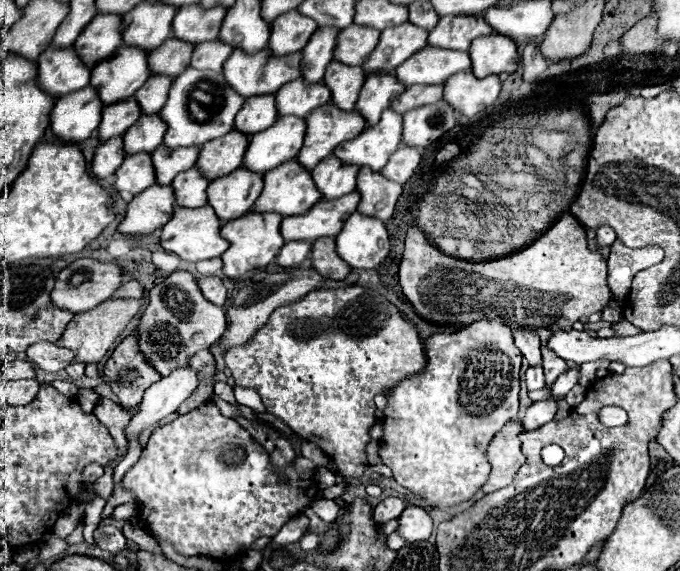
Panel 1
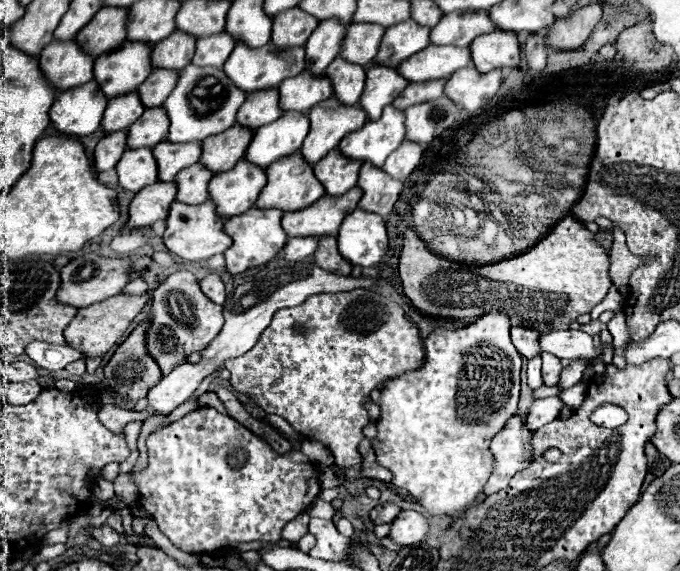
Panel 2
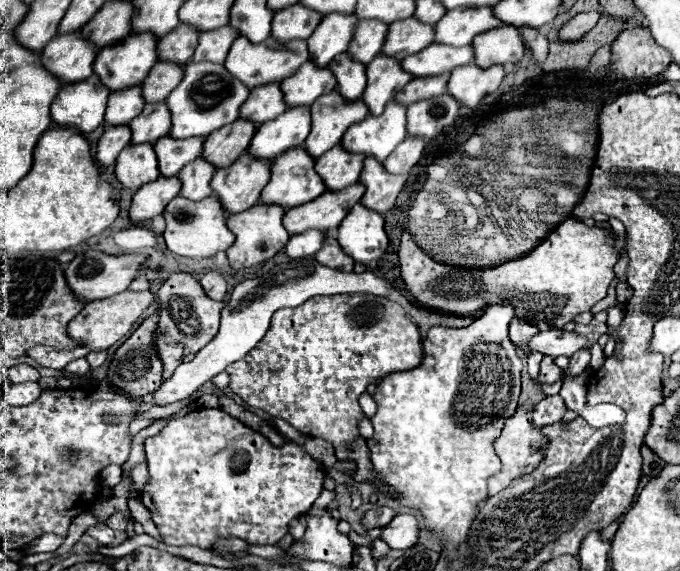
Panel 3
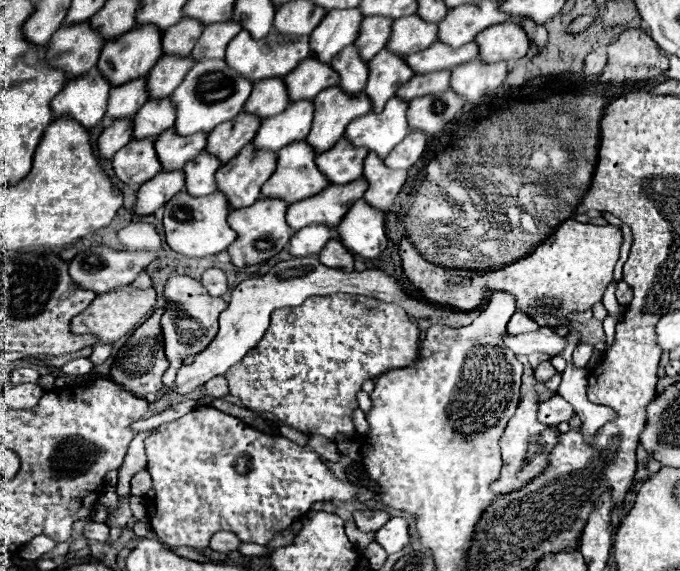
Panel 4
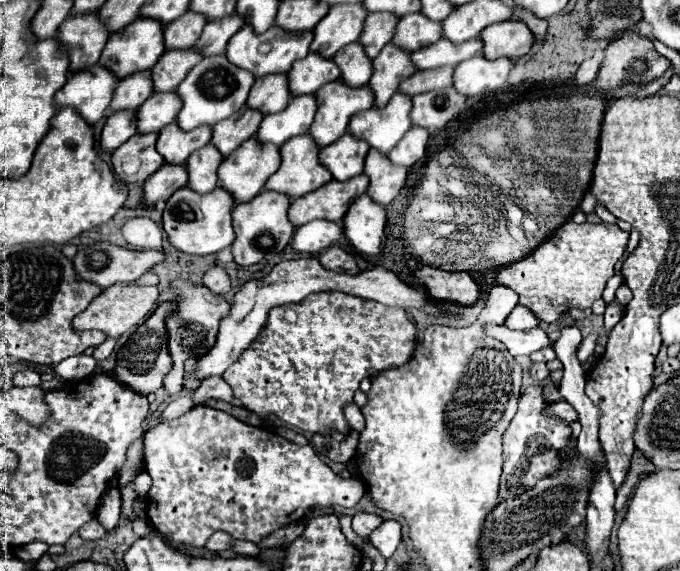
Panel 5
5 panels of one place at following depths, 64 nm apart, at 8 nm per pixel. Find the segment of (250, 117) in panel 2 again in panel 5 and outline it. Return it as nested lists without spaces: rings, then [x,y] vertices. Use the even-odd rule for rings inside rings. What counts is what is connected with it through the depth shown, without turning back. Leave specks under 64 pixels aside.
[[[272,74],[272,78],[258,78],[250,90],[246,106],[266,114],[276,114],[288,106],[290,90],[284,74]]]

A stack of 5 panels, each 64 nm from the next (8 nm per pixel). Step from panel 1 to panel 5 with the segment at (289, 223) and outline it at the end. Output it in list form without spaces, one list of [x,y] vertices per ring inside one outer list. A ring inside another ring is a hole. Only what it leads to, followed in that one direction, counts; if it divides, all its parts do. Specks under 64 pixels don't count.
[[[368,176],[350,178],[348,182],[328,182],[328,186],[322,186],[316,190],[316,194],[306,194],[304,198],[298,198],[290,204],[288,218],[298,228],[312,220],[328,220],[338,222],[348,212],[350,204],[360,198],[368,188]]]

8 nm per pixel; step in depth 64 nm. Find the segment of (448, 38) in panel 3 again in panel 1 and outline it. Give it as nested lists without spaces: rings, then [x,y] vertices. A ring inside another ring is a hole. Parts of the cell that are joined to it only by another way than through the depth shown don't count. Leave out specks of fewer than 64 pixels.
[[[476,16],[476,18],[440,18],[436,28],[428,36],[428,46],[466,52],[474,38],[490,36],[492,32],[494,30],[484,22],[482,16]]]

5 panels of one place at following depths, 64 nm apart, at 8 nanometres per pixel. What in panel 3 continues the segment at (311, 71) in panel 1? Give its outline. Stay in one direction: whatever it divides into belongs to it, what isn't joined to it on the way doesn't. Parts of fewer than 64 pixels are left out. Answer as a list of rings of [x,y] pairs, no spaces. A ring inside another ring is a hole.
[[[328,14],[328,18],[322,18],[320,26],[306,40],[310,60],[318,68],[326,68],[336,54],[346,52],[354,26],[356,26],[356,14],[352,16]]]

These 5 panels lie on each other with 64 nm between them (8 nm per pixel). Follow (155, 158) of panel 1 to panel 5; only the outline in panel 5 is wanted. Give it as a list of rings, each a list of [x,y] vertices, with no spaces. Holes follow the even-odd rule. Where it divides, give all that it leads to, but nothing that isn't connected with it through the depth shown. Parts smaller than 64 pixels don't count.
[[[176,122],[158,134],[156,150],[164,156],[166,164],[186,164],[188,156],[210,144],[212,128],[196,128],[190,132],[178,130]]]

